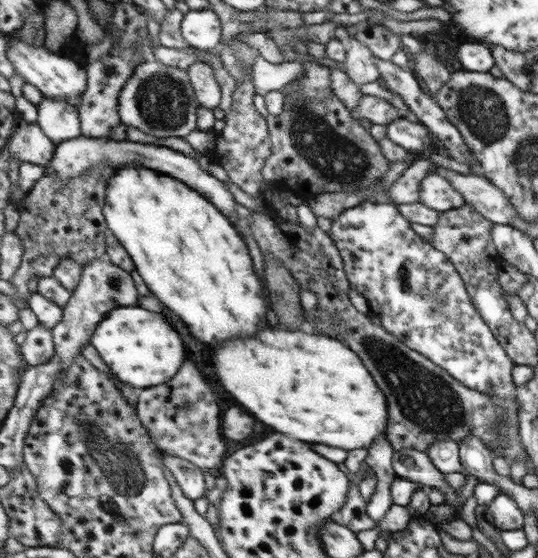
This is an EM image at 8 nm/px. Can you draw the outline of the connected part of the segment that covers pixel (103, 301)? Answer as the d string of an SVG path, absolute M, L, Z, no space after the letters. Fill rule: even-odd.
M108 253L104 258L92 260L84 268L80 287L76 288L72 301L65 307L64 321L53 329L57 353L64 358L64 363L62 363L62 371L60 371L58 379L54 383L52 396L60 394L60 388L66 384L66 378L68 378L68 369L76 363L78 356L82 356L84 345L93 343L94 333L96 333L98 325L104 321L104 317L120 306L138 306L140 297L140 289L136 287L132 272L116 265Z

